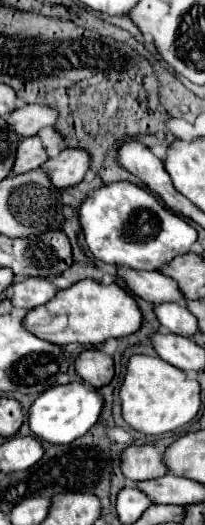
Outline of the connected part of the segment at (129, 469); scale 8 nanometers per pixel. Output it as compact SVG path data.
M151 444L129 446L121 454L121 470L131 482L161 478L169 472L169 468L163 460L163 452L159 452Z

